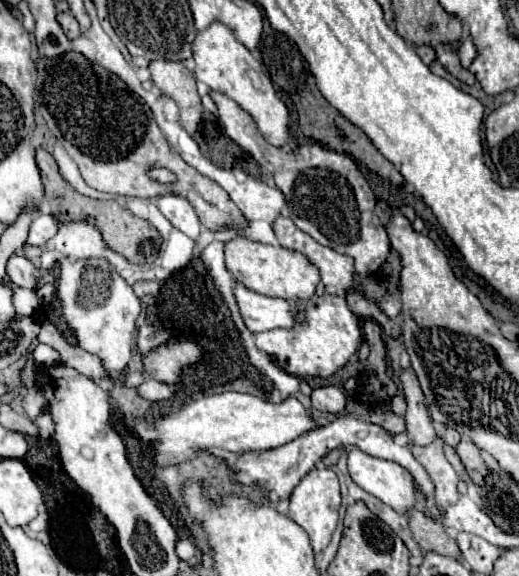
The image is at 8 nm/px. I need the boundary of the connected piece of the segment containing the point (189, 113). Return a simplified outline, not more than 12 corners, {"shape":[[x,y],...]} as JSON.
{"shape":[[152,61],[152,81],[176,101],[194,135],[202,101],[194,75],[180,61]]}

